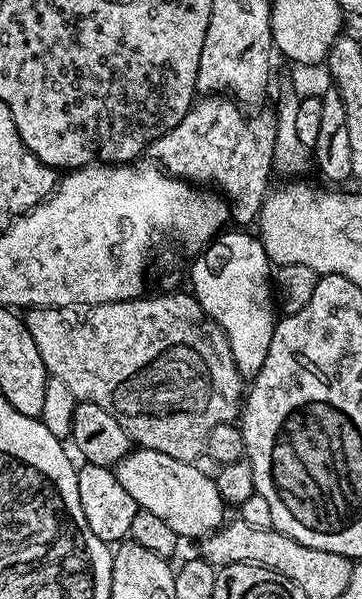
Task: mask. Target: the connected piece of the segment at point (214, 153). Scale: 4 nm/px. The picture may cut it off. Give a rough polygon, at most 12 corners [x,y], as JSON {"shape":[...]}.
{"shape":[[197,98],[146,155],[219,189],[237,224],[259,220],[276,121]]}

